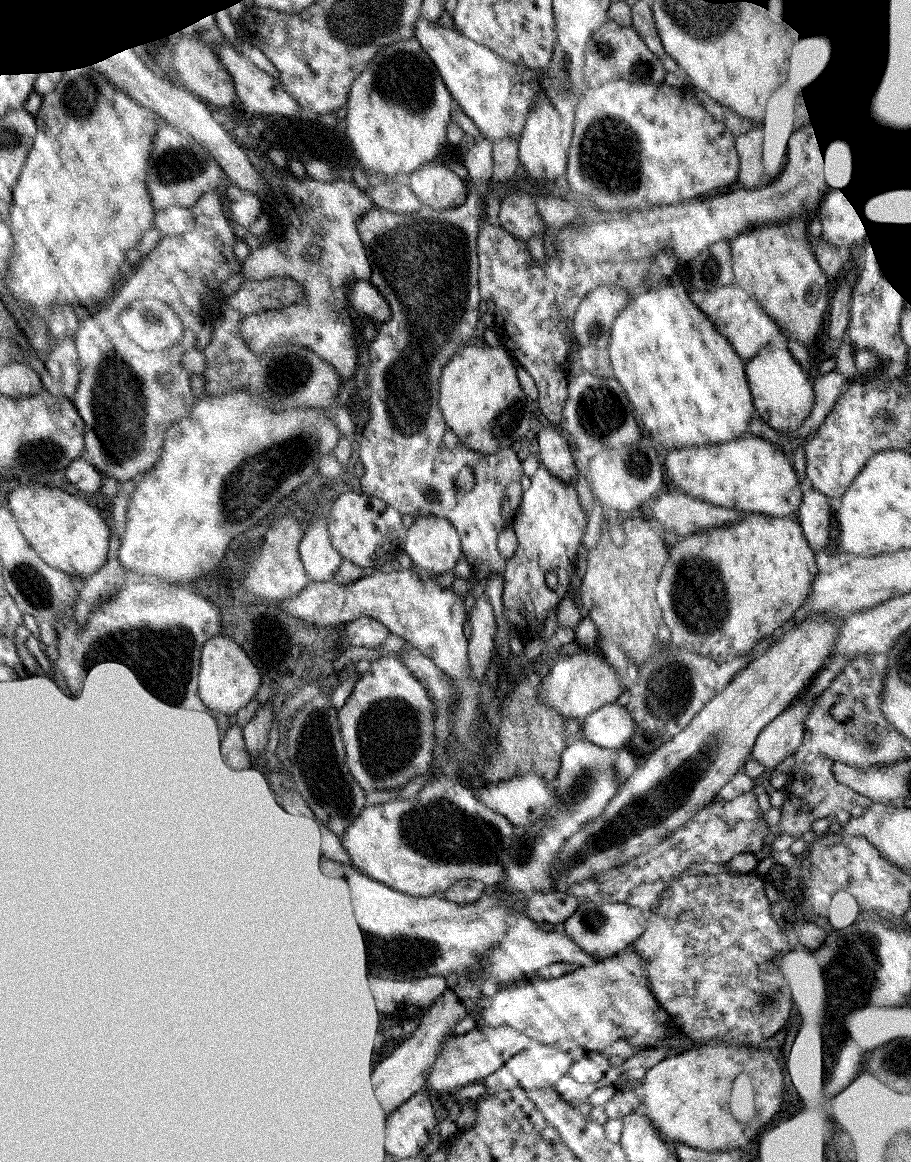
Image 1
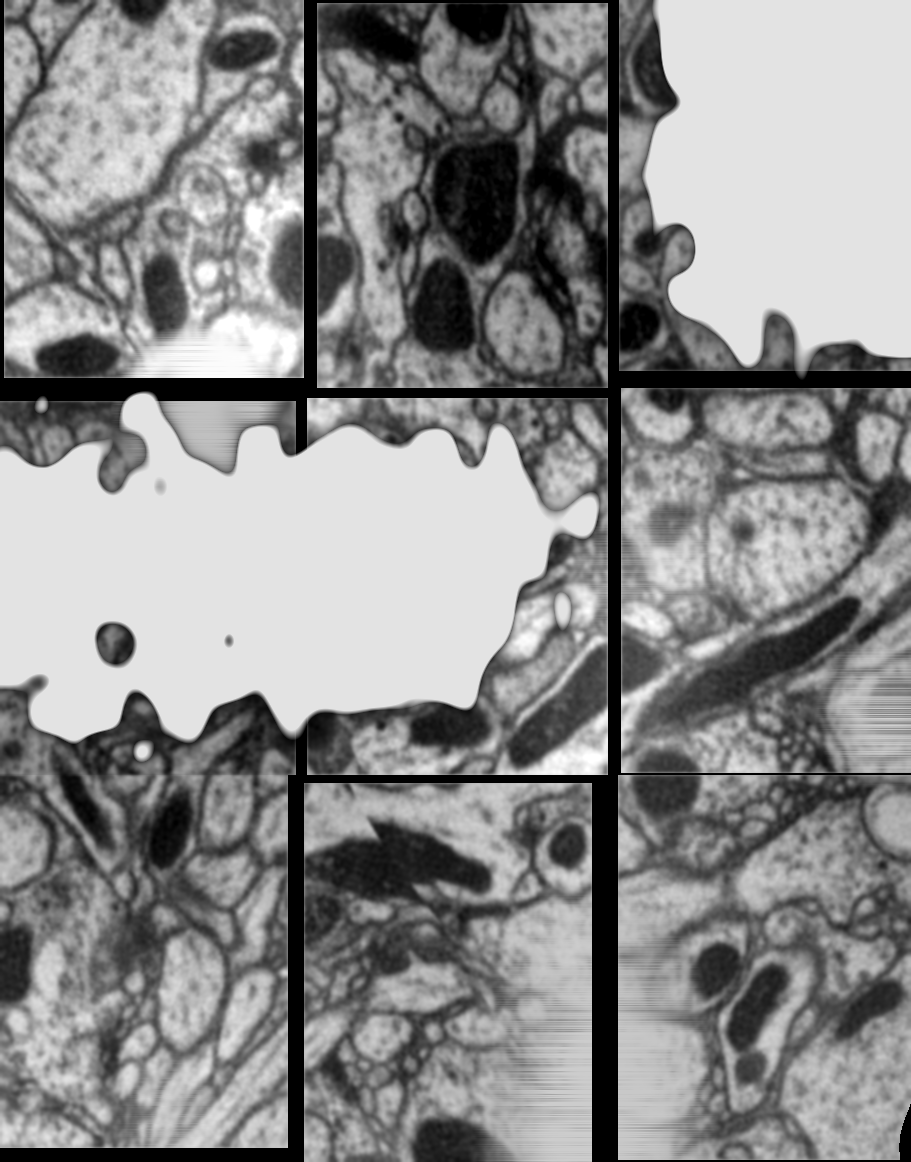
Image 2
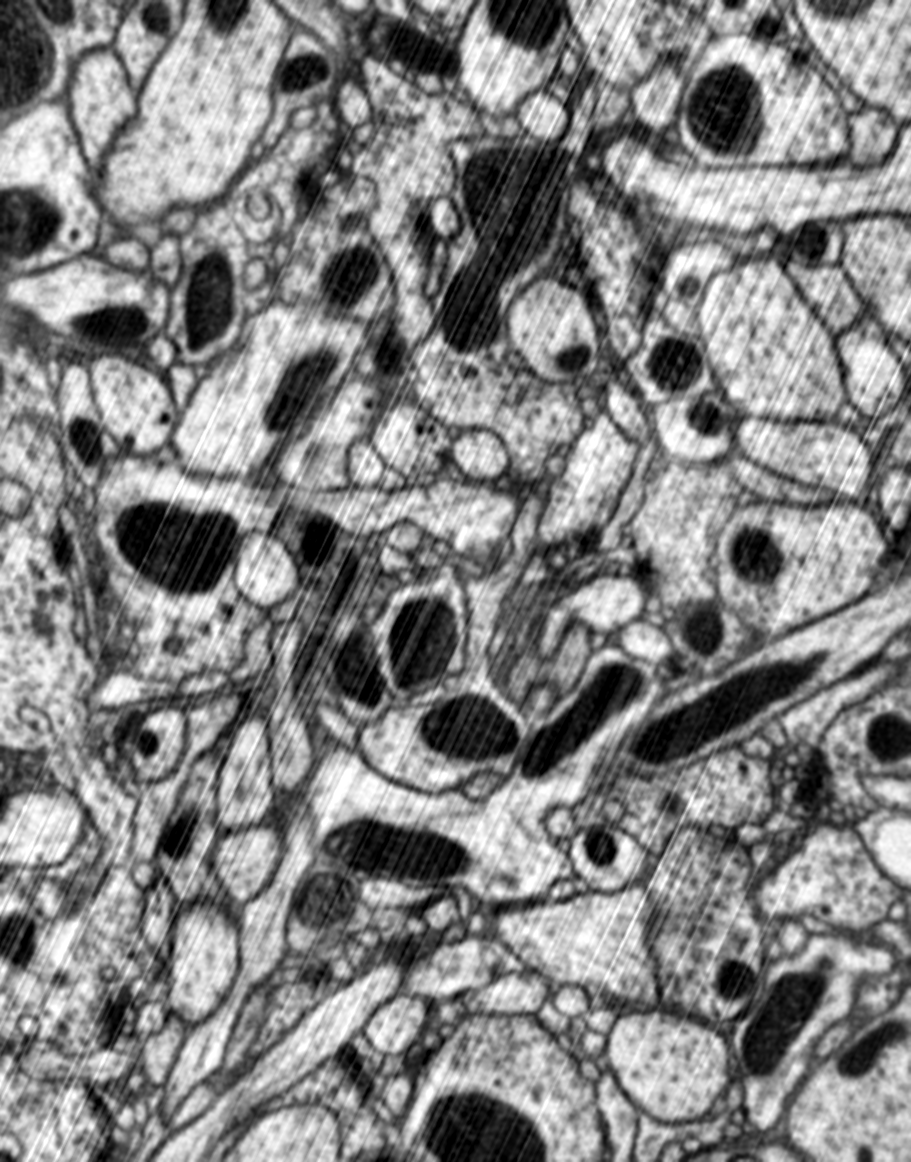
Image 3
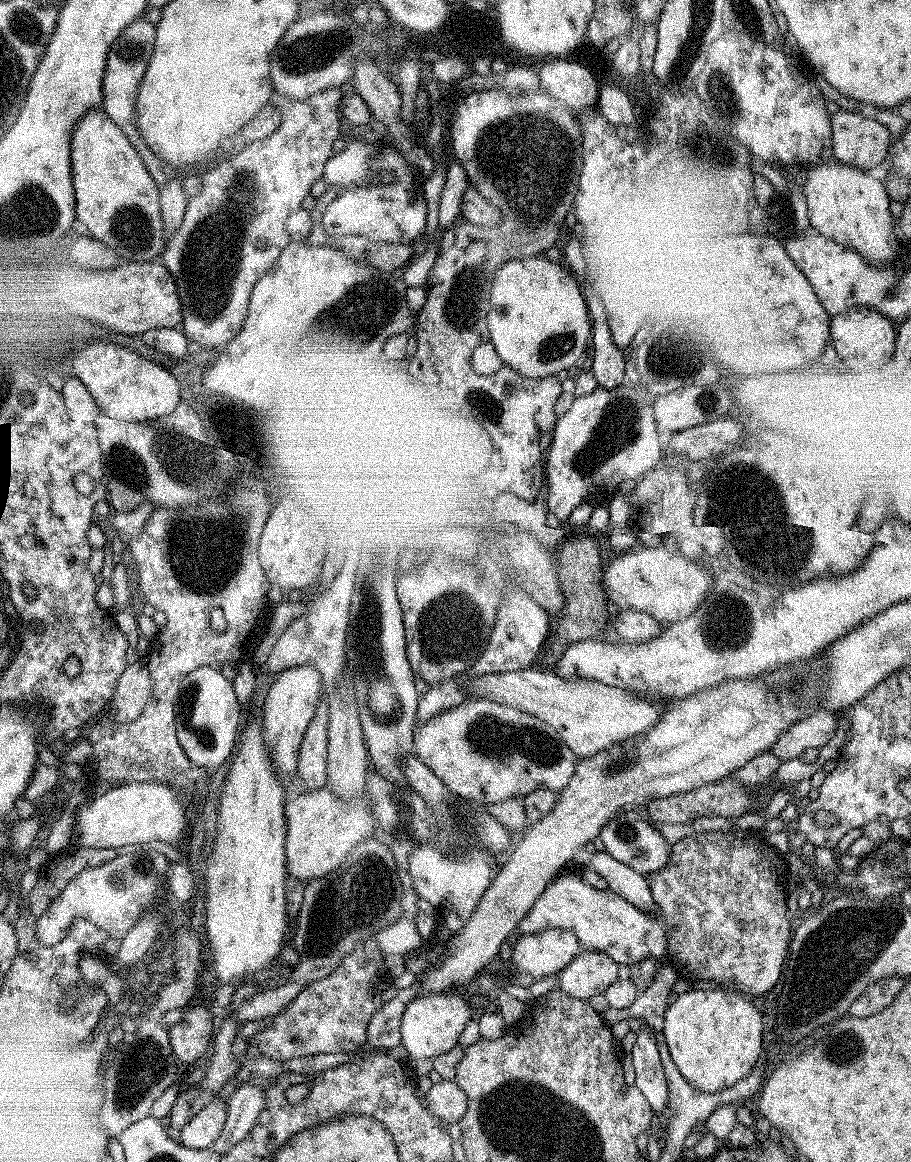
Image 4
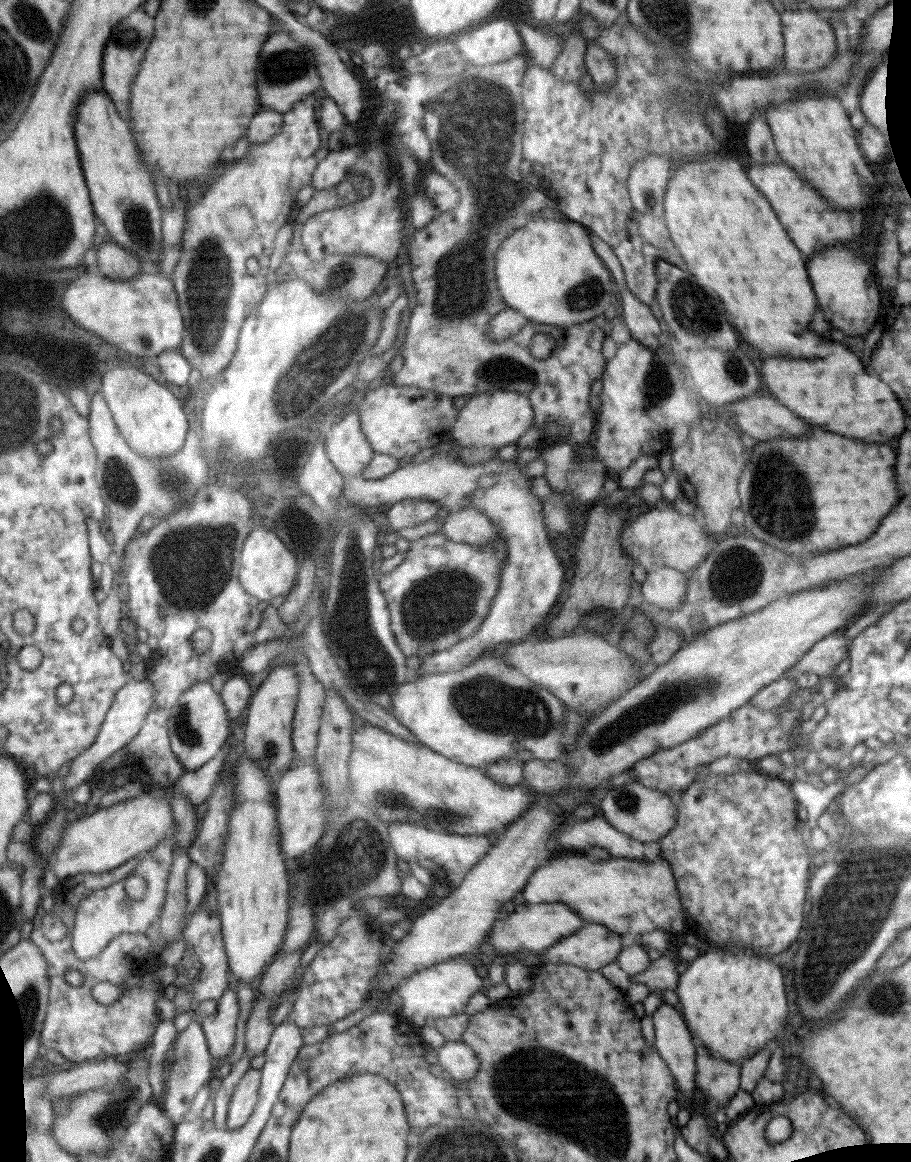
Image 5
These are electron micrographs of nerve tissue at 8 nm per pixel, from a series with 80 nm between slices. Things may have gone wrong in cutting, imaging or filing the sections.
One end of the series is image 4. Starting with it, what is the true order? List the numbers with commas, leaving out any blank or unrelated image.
4, 5, 1, 3, 2

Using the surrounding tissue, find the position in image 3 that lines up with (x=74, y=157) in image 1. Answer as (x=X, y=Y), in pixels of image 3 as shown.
(x=216, y=51)

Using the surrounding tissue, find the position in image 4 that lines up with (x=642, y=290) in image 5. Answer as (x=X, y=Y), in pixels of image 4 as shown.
(x=617, y=342)

